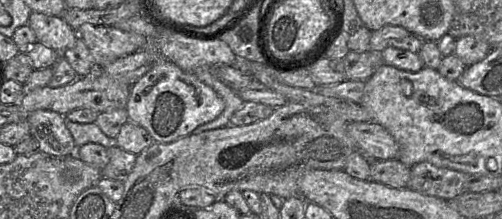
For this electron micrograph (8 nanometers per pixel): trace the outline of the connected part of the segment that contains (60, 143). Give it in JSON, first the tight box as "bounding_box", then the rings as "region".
{"bounding_box":[26,110,77,157],"region":[[[36,110],[26,114],[26,121],[39,152],[54,157],[75,154],[77,147],[66,127],[65,116],[51,110]]]}

